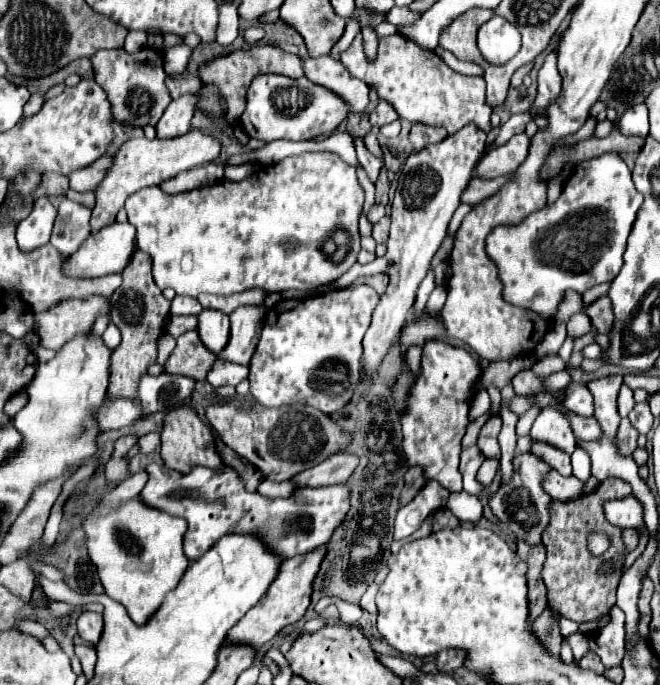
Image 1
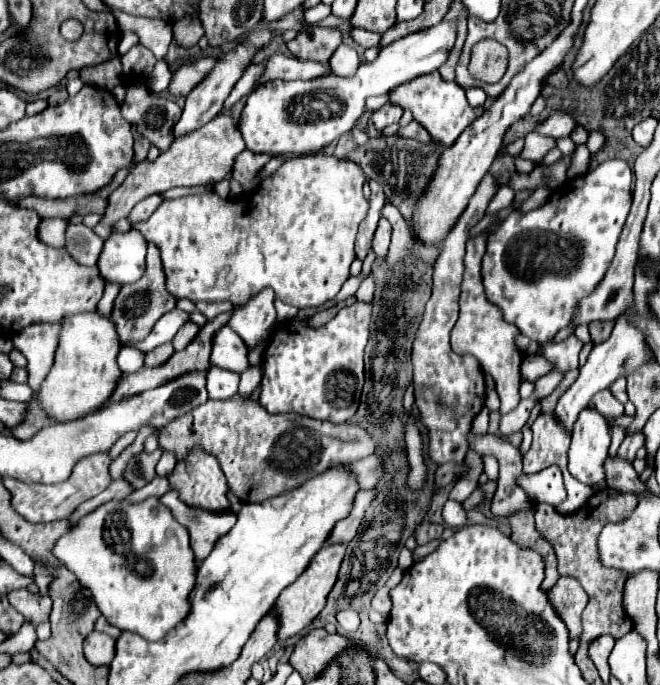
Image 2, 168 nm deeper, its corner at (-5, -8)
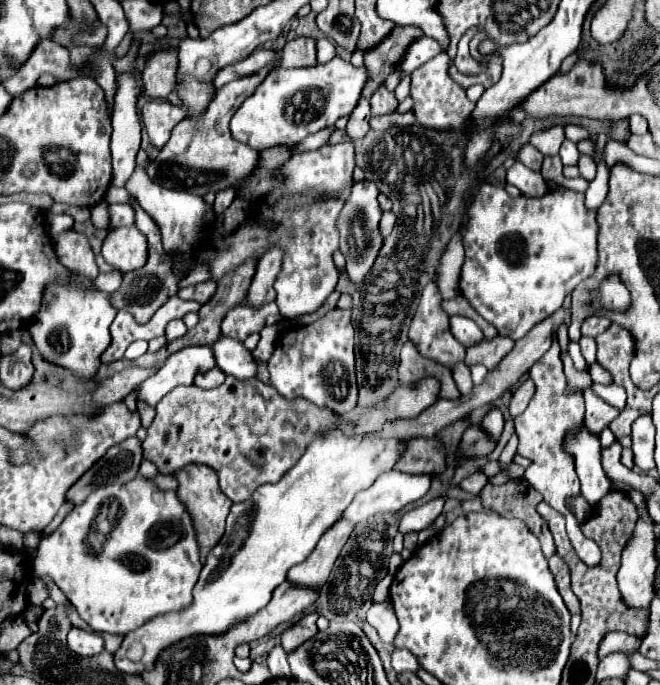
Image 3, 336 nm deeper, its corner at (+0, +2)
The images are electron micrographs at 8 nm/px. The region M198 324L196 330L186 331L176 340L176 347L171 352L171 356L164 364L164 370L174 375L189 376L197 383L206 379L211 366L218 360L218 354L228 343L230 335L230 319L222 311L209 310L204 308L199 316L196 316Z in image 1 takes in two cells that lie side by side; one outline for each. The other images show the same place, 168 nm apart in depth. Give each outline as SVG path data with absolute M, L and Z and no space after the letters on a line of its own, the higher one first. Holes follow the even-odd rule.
M204 308L199 316L196 316L198 331L201 341L209 351L219 354L228 343L230 335L230 319L222 311Z
M186 331L176 340L176 347L164 364L164 370L174 375L189 376L197 383L206 379L218 354L203 345L198 331Z

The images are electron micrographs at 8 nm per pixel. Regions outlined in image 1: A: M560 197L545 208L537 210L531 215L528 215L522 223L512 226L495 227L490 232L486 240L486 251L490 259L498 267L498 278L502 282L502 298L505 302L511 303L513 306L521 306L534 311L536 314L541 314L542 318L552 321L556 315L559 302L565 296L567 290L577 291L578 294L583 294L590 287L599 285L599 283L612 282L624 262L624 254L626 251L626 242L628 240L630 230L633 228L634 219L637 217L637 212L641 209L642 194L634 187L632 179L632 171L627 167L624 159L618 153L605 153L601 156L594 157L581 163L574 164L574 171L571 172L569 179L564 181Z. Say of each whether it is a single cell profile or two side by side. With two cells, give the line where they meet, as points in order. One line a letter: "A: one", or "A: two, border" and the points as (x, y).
A: one

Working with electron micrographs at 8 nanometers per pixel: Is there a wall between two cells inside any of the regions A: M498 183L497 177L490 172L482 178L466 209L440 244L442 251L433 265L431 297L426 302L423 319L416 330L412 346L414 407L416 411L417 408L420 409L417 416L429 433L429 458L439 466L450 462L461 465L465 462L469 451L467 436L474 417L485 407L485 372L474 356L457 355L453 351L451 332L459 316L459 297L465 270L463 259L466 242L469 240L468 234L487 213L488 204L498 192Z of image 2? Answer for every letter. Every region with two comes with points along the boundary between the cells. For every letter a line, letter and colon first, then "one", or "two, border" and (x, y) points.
A: one

